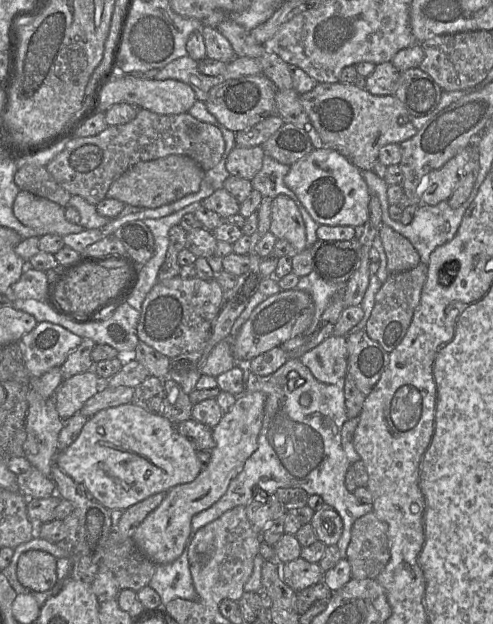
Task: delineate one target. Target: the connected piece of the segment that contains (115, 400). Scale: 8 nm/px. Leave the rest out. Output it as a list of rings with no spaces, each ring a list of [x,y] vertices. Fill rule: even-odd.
[[[102,380],[102,387],[94,396],[86,401],[80,413],[91,418],[101,410],[117,407],[132,402],[134,388],[126,386],[111,387],[107,385],[108,380]]]

